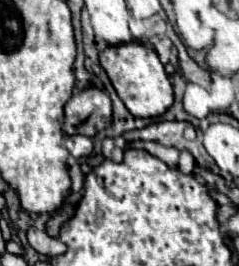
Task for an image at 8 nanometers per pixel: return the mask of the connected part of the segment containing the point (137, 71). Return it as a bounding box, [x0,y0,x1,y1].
[99,43,173,117]

